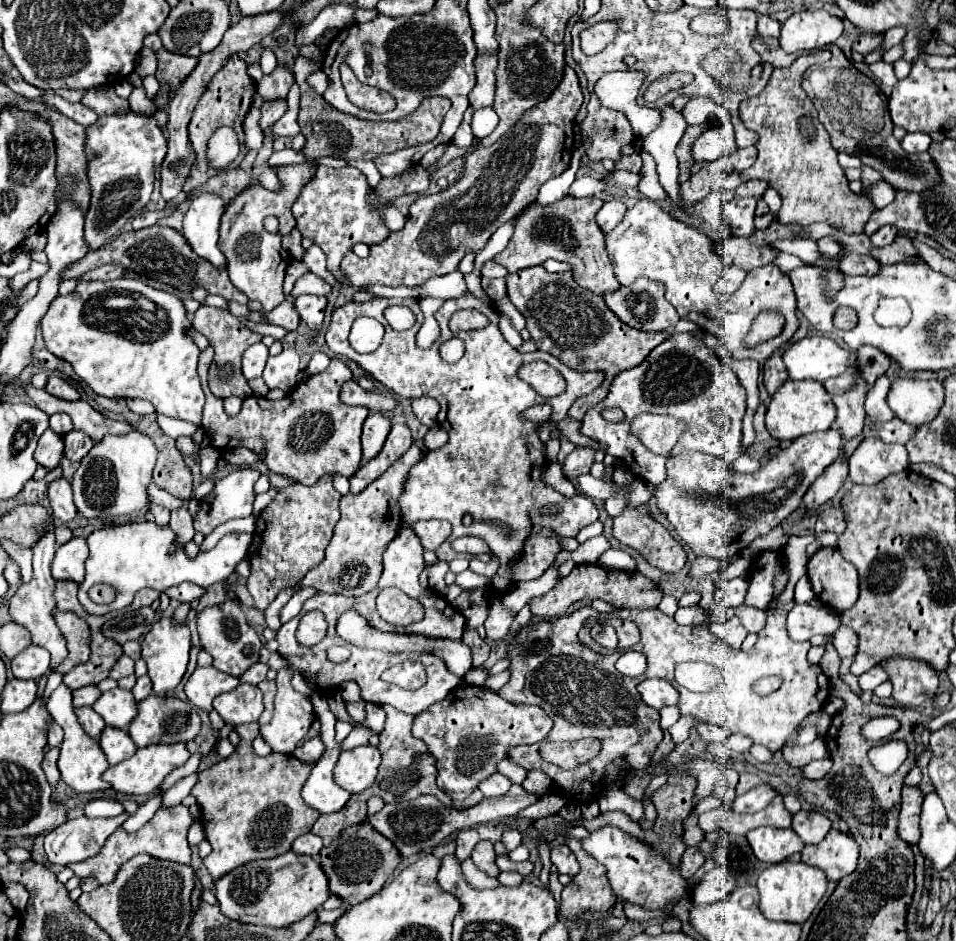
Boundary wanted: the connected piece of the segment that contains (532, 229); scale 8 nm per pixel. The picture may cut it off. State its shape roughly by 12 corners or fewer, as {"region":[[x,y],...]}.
{"region":[[603,201],[531,203],[495,263],[509,273],[547,259],[573,263],[597,295],[619,289]]}

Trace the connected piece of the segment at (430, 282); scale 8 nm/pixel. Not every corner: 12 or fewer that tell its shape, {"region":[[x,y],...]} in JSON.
{"region":[[461,271],[417,287],[371,285],[379,297],[451,299],[467,291]]}

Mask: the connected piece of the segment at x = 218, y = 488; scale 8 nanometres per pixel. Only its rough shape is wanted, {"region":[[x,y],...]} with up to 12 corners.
{"region":[[245,467],[199,501],[195,529],[207,535],[249,517],[261,473]]}

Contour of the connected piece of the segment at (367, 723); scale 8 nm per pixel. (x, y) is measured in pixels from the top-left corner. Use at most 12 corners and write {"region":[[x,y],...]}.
{"region":[[367,703],[365,719],[357,727],[367,727],[379,735],[385,727],[385,711]]}

